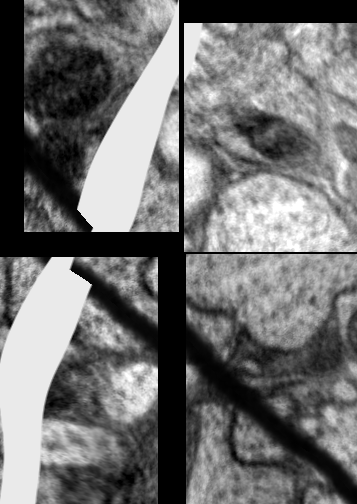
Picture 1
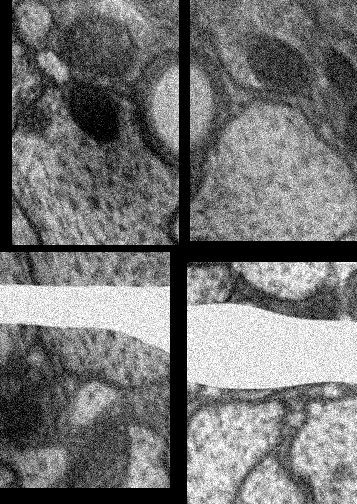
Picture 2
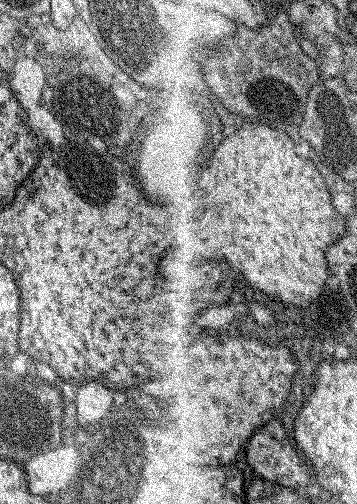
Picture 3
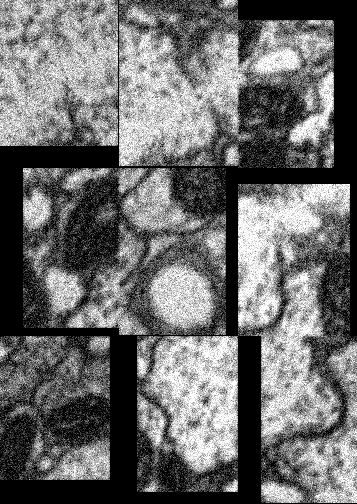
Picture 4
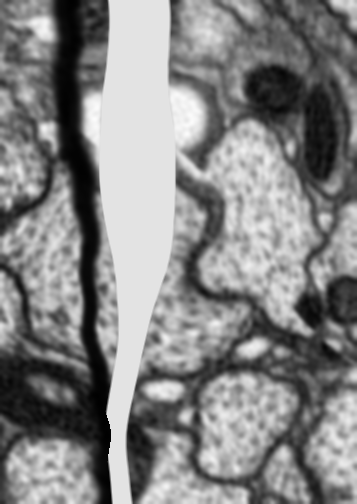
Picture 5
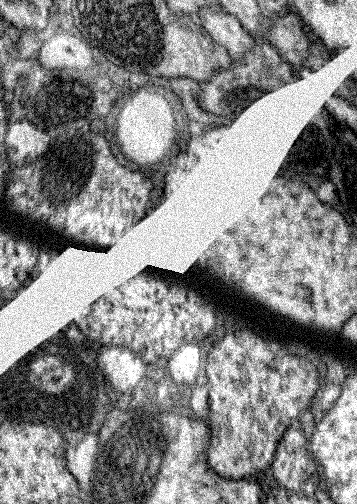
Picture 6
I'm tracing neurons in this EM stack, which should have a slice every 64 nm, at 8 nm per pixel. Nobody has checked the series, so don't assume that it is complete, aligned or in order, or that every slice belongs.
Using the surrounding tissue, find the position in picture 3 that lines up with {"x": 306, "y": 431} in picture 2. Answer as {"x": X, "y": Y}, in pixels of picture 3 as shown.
{"x": 312, "y": 402}

